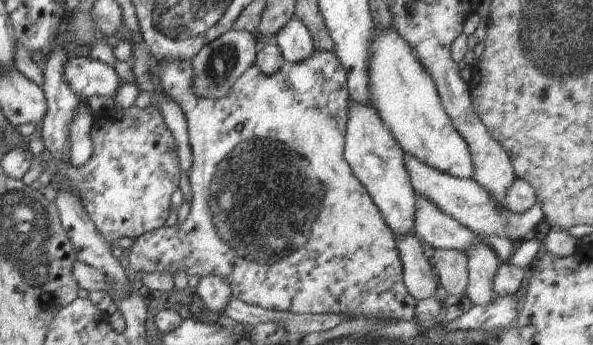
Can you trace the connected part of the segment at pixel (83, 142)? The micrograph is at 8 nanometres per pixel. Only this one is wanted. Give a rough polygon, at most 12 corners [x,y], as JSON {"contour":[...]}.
{"contour":[[88,104],[75,108],[68,129],[69,164],[91,159],[89,132],[94,115]]}

